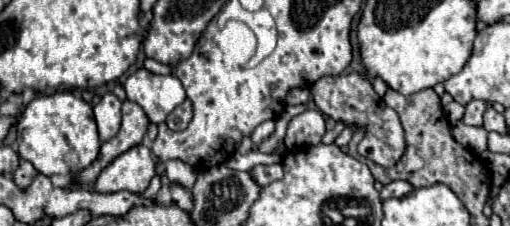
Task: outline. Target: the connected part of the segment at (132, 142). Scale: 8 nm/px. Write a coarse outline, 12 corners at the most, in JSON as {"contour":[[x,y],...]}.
{"contour":[[134,102],[122,104],[122,126],[100,156],[74,180],[94,184],[120,154],[144,142],[148,116]]}

